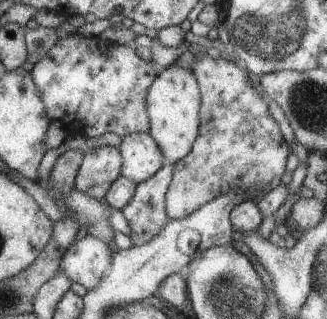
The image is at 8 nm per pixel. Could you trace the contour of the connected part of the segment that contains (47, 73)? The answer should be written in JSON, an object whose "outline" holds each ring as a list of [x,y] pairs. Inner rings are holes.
{"outline":[[[75,33],[58,39],[45,56],[33,65],[29,73],[40,96],[45,116],[50,121],[59,120],[67,136],[92,138],[113,133],[121,139],[131,133],[149,130],[146,94],[158,71],[150,62],[137,57],[134,50],[126,44],[117,45],[102,41],[98,36],[81,36]]]}

